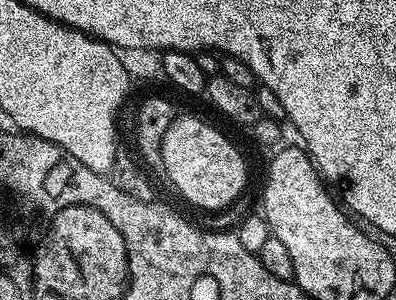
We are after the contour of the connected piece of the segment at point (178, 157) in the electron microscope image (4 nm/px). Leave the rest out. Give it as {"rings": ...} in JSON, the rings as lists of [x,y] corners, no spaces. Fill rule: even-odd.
{"rings":[[[180,114],[166,130],[161,145],[166,182],[179,190],[183,199],[207,211],[227,207],[247,187],[247,163],[243,155],[214,127],[195,115]]]}

